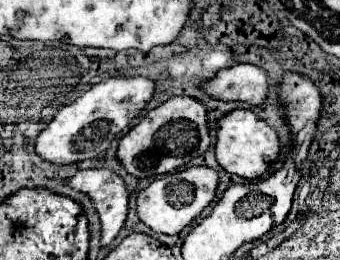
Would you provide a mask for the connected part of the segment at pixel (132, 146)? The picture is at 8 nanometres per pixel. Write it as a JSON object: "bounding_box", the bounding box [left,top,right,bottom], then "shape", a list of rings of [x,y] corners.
{"bounding_box":[116,97,208,179],"shape":[[[170,97],[160,107],[148,111],[148,115],[120,139],[116,157],[132,177],[144,179],[184,167],[190,159],[202,155],[208,145],[206,107],[192,97]]]}

